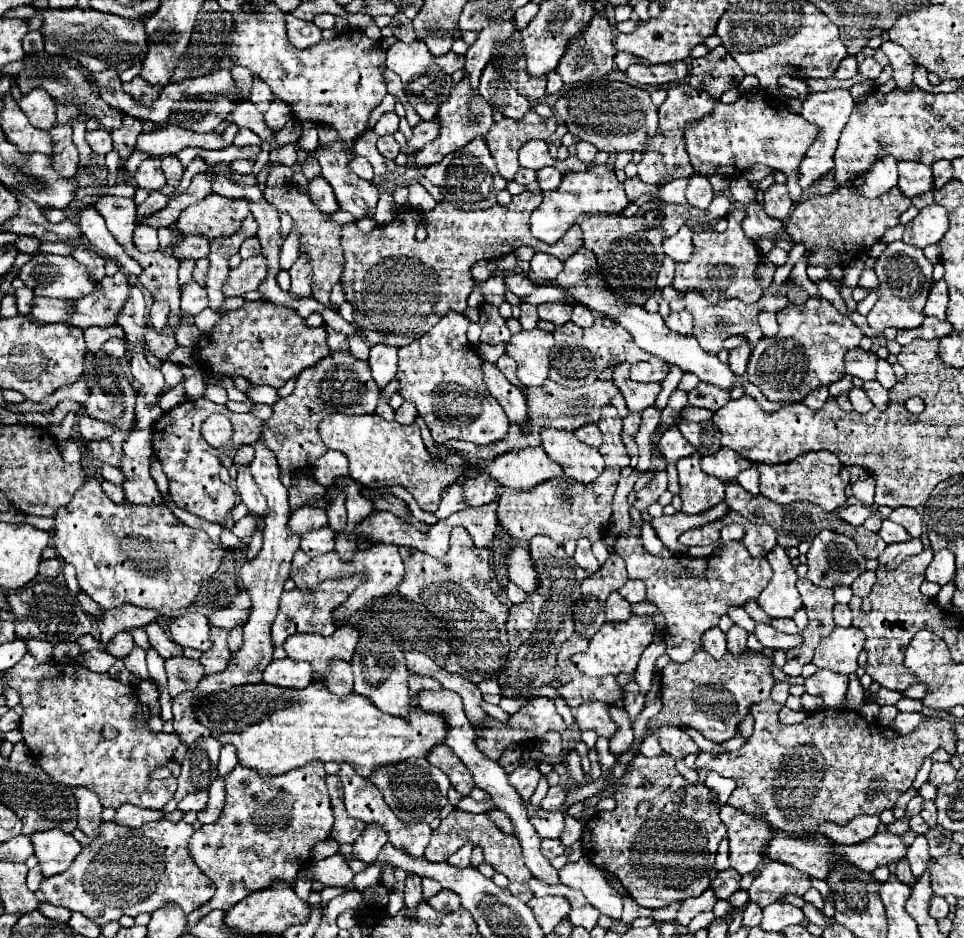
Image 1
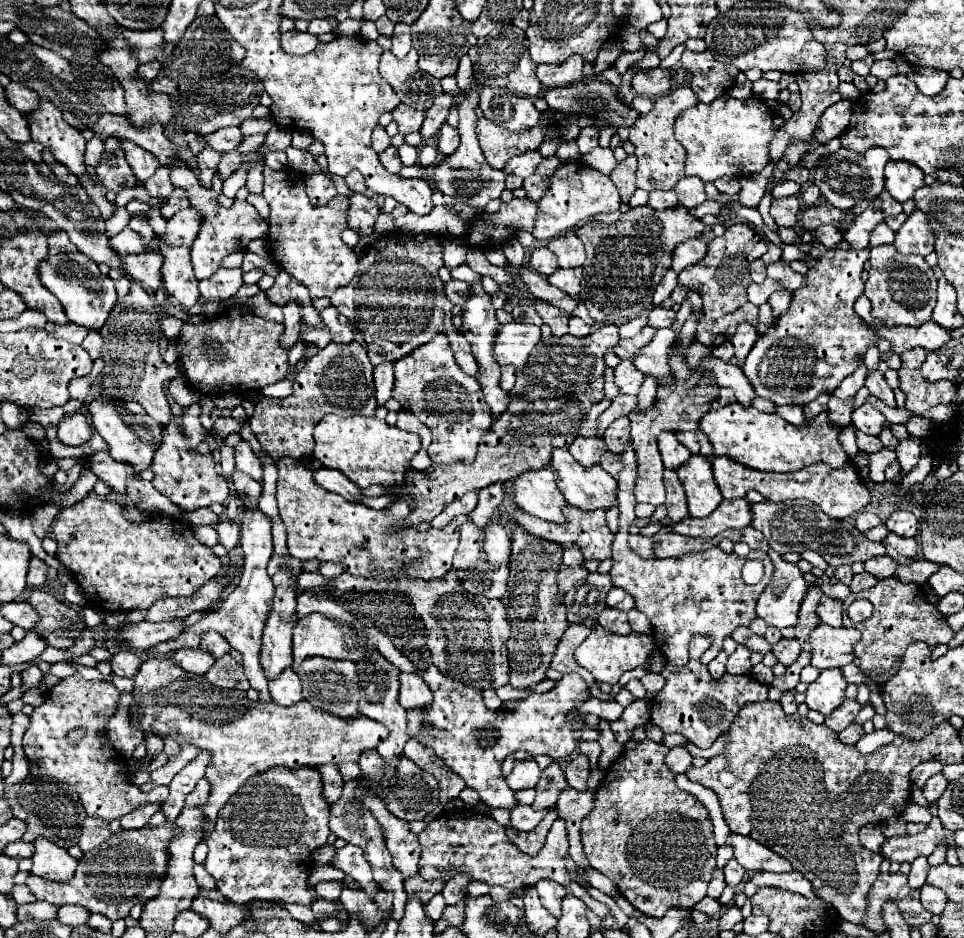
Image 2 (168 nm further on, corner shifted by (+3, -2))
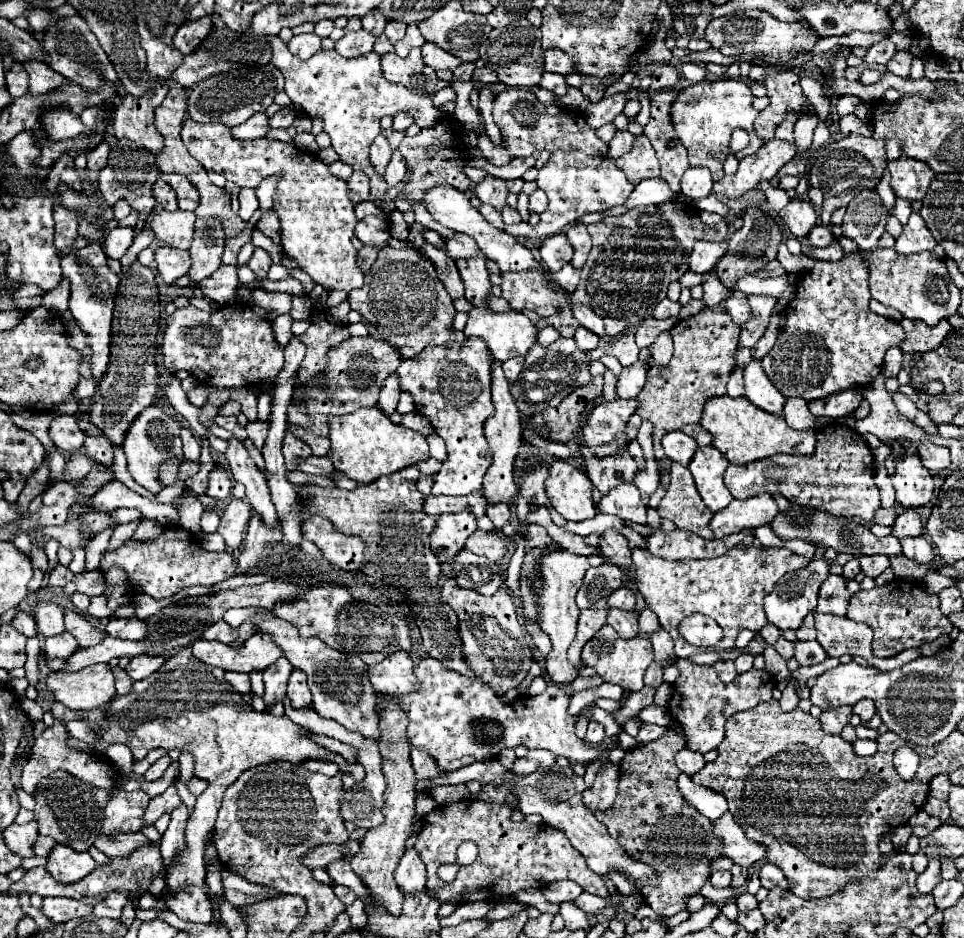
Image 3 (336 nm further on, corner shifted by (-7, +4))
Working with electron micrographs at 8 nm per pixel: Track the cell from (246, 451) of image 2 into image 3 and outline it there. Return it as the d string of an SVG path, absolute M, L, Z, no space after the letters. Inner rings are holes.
M249 422L247 426L245 426L245 430L247 430L247 436L251 438L251 442L255 444L255 448L257 450L261 450L263 446L265 446L265 438L267 438L267 430L269 430L269 426L267 426L267 422Z

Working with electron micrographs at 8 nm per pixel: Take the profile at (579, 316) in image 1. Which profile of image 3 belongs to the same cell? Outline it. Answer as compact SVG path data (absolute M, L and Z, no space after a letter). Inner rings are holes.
M583 326L577 328L577 332L575 332L573 338L575 338L575 342L577 342L577 346L579 346L581 350L593 350L593 348L597 348L599 342L601 342L601 336L595 336L595 332L591 332L591 330L583 328Z

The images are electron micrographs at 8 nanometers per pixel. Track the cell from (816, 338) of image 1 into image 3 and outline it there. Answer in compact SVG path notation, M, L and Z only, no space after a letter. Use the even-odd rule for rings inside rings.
M849 254L837 262L815 262L813 270L801 274L795 284L797 296L785 310L785 326L777 336L775 346L763 358L763 370L771 378L773 386L787 398L797 396L803 400L825 398L833 392L849 390L855 386L867 386L881 372L883 356L891 346L899 346L905 338L897 320L879 316L869 310L869 274L863 260L857 254Z

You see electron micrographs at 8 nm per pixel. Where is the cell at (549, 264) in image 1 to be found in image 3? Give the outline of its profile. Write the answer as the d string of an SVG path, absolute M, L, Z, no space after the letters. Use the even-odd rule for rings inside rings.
M555 234L551 238L545 238L541 244L541 260L549 272L561 270L565 264L569 264L571 256L573 256L573 248L567 242L565 234Z

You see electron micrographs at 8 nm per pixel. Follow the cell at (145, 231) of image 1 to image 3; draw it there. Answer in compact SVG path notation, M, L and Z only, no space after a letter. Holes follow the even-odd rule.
M113 228L105 238L103 250L109 258L121 258L131 244L133 244L133 228Z

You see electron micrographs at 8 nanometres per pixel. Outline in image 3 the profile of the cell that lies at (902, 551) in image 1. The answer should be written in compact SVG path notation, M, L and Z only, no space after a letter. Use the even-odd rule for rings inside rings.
M879 554L879 556L861 556L859 562L861 562L863 574L869 576L869 578L877 578L883 570L887 570L891 566L891 558L883 556L883 554Z

